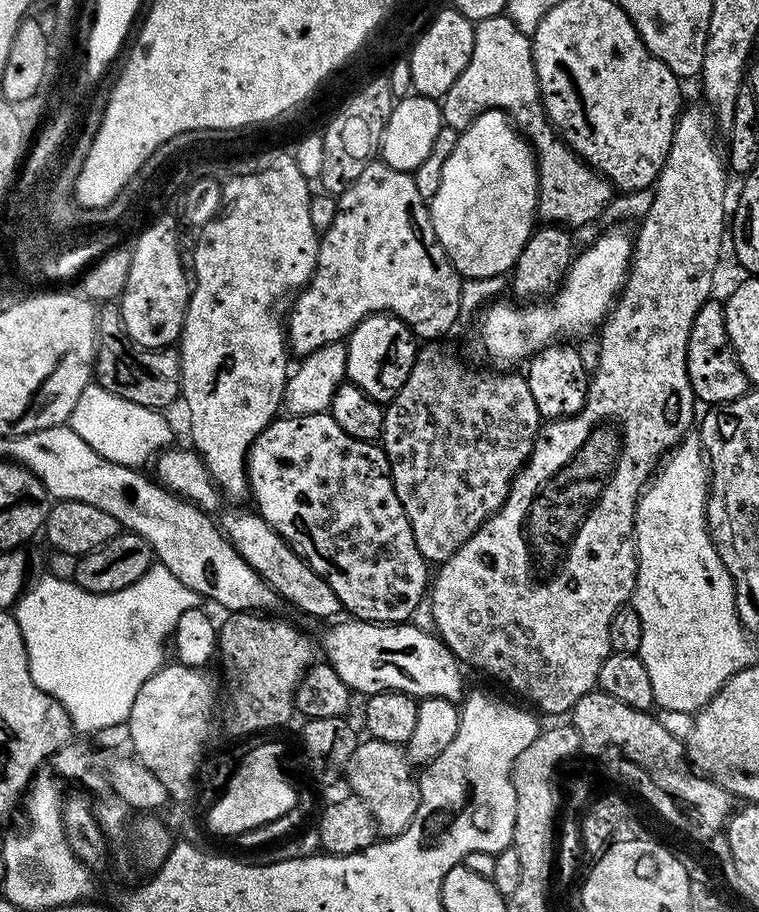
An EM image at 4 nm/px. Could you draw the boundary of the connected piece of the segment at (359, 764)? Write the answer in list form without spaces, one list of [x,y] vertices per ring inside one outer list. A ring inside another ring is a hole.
[[[371,738],[357,743],[356,753],[346,769],[346,777],[352,783],[351,791],[370,806],[374,814],[376,831],[381,837],[391,838],[402,834],[410,826],[420,805],[420,780],[412,773],[413,761],[399,744]]]

